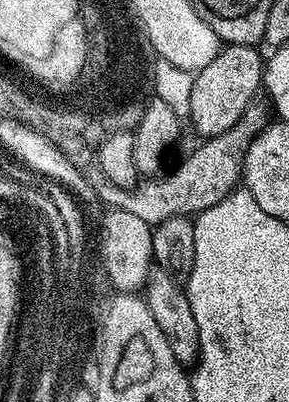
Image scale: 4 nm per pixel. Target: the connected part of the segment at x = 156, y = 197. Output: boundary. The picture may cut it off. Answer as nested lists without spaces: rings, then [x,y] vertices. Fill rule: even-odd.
[[[253,102],[244,111],[244,117],[230,130],[220,136],[213,136],[203,141],[201,148],[196,148],[172,173],[159,178],[144,178],[136,187],[122,186],[103,187],[105,195],[103,203],[109,209],[121,208],[137,218],[142,218],[149,226],[155,226],[175,216],[195,217],[197,214],[210,210],[210,206],[218,206],[222,198],[237,191],[244,170],[244,153],[248,151],[257,134],[269,123],[269,109],[263,108],[260,102]]]

